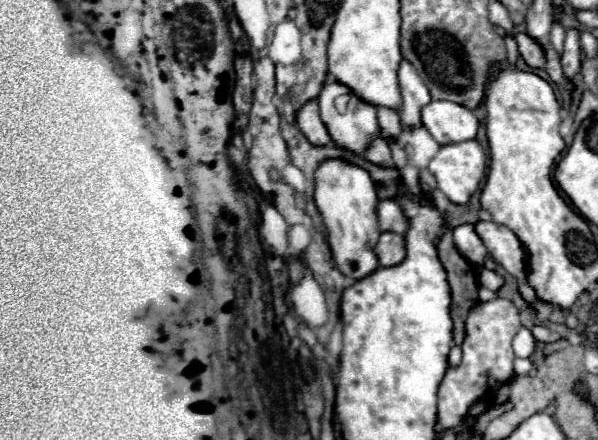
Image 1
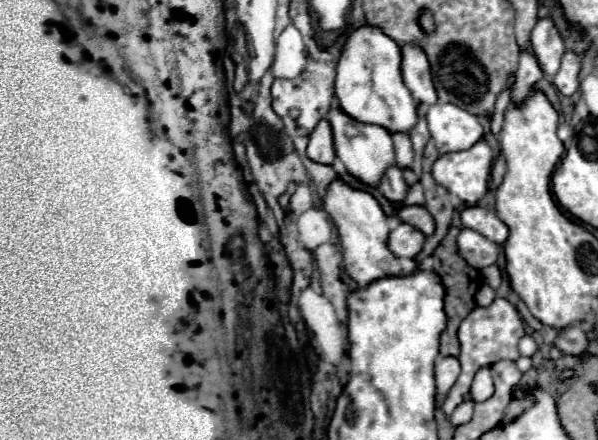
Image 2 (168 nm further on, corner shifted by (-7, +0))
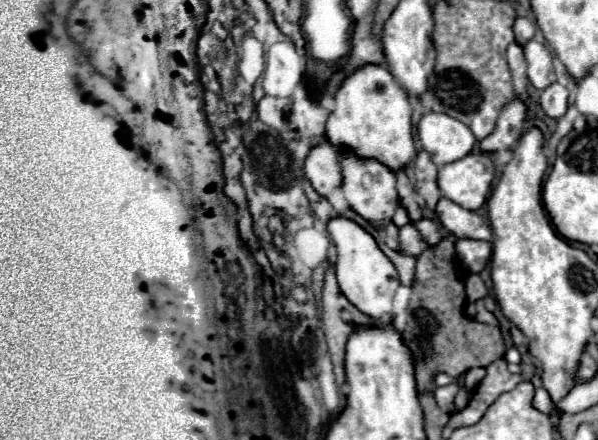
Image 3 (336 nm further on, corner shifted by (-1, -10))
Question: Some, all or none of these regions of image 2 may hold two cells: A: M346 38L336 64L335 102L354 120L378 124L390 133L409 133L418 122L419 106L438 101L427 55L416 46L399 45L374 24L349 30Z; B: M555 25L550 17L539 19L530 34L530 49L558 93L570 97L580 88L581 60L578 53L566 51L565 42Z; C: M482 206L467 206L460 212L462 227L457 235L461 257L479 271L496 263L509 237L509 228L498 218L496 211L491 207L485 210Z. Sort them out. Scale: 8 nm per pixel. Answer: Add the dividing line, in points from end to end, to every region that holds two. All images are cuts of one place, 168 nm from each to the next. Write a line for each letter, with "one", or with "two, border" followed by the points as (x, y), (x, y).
A: two, border (402, 45), (400, 64), (402, 82), (419, 105)
B: two, border (566, 51), (561, 58), (558, 69), (551, 78)
C: two, border (462, 227), (478, 231), (501, 249)

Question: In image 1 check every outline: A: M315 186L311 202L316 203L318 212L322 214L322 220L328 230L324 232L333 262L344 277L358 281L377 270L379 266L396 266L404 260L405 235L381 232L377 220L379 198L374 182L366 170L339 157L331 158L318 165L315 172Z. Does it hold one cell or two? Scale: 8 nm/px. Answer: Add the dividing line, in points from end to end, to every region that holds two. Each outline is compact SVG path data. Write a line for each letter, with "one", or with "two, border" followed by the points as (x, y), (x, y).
A: two, border (381, 232), (373, 248), (379, 265)

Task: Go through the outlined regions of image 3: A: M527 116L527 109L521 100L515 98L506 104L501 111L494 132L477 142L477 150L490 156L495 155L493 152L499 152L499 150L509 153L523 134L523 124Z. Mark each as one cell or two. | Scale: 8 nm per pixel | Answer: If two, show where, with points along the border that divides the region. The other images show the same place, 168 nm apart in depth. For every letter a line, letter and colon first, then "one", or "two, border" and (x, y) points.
A: one

